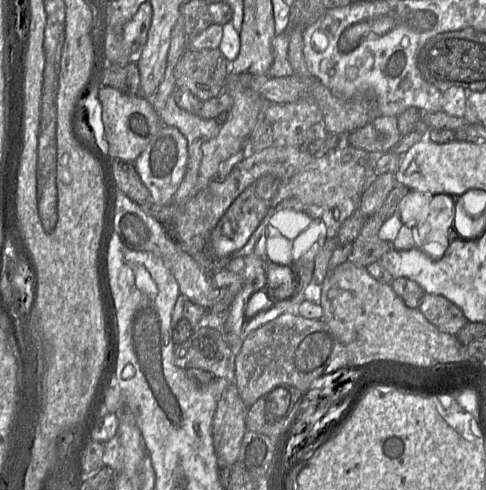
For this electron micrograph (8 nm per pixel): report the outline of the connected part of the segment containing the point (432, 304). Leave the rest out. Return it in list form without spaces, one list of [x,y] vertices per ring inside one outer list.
[[[426,293],[418,309],[431,324],[451,335],[457,335],[467,322],[462,310],[441,295]]]

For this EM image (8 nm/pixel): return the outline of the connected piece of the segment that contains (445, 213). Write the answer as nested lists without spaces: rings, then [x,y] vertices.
[[[411,190],[399,203],[397,219],[397,235],[393,240],[393,247],[396,250],[409,250],[420,248],[436,242],[444,244],[447,248],[453,239],[458,238],[453,221],[455,216],[455,200],[448,194],[432,194]]]

